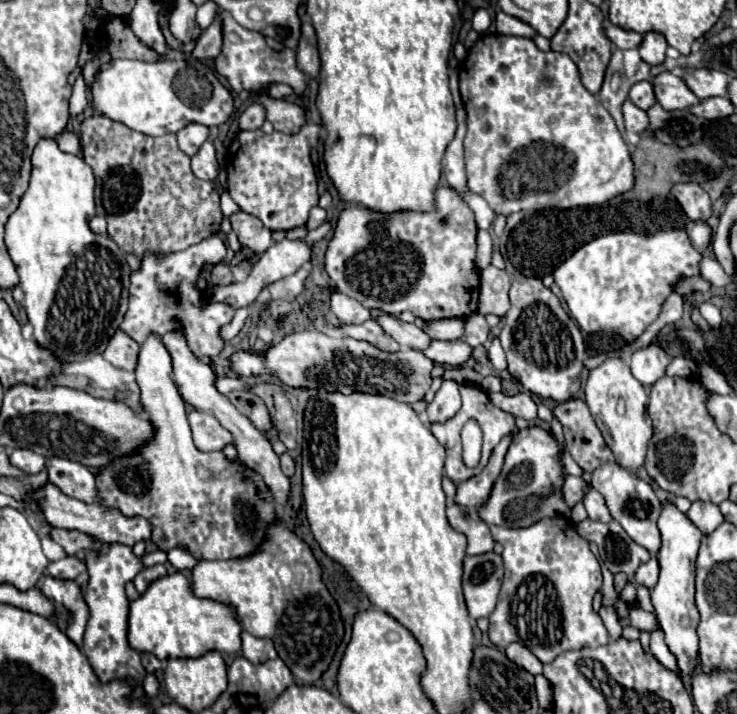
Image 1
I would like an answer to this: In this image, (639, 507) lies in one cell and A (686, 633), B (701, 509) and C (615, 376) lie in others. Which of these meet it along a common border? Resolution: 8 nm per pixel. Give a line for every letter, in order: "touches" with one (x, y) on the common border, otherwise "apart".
A: touches (659, 529)
B: apart
C: touches (625, 467)

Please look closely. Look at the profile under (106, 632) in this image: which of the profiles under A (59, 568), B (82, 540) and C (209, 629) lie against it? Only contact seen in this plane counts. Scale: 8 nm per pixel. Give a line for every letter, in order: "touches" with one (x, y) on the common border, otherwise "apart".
A: touches (84, 562)
B: touches (92, 548)
C: touches (127, 632)

